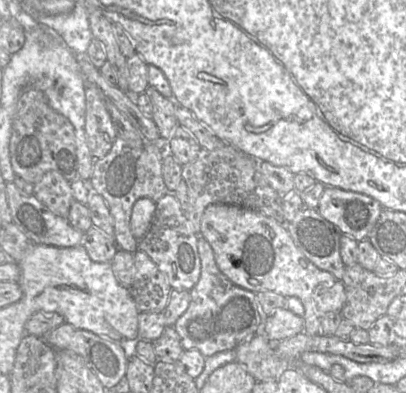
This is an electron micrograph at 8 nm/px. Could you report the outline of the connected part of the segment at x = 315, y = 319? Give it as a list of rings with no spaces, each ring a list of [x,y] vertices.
[[[210,204],[202,215],[200,236],[211,245],[219,270],[232,283],[254,293],[271,291],[285,298],[297,297],[305,310],[304,332],[308,335],[323,335],[321,333],[321,317],[318,316],[312,294],[317,286],[331,287],[338,279],[331,273],[319,269],[305,257],[293,242],[286,226],[251,209],[236,205]]]

